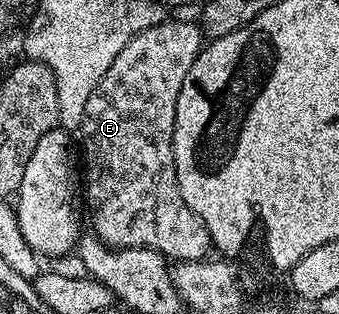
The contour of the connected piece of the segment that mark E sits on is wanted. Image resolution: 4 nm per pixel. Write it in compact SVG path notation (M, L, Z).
M166 20L138 32L138 36L114 56L114 64L106 68L106 76L102 76L94 92L90 92L78 131L78 138L84 141L82 158L88 161L88 179L82 182L82 198L88 201L86 214L92 217L91 233L105 246L117 250L145 246L176 262L203 262L214 250L206 224L202 224L202 220L190 212L190 204L182 200L174 168L174 112L178 108L178 92L182 80L186 80L186 72L190 72L190 64L194 64L206 45L203 29L192 22Z

